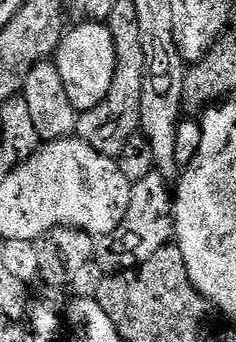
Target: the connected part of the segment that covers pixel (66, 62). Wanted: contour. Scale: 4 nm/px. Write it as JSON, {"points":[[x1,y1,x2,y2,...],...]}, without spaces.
{"points":[[83,22,66,30,65,39,57,46,55,65,59,76,63,76,63,88,67,88,67,97,70,98,73,107,75,107,78,112,95,108,95,104,102,102,107,96,107,92,111,92,111,80,115,80,115,40,111,40,111,32,109,31,108,25,106,25,105,22]]}

